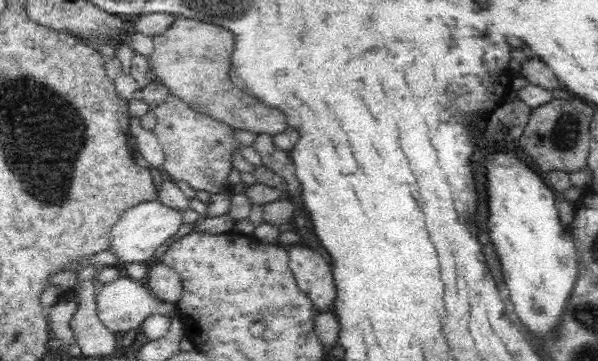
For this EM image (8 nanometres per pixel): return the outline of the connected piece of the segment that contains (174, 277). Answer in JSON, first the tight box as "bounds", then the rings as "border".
{"bounds":[146,263,181,303],"border":[[[165,263],[156,264],[146,273],[146,287],[157,298],[176,303],[181,298],[181,277]]]}

